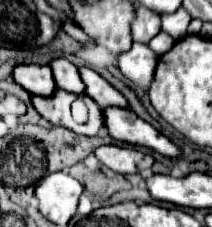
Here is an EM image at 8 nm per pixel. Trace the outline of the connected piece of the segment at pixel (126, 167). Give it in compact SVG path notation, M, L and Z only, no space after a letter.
M104 145L94 151L94 155L104 163L108 169L120 173L120 175L130 175L130 173L140 173L152 167L154 159L150 153L140 151L136 147L116 147L116 145Z

